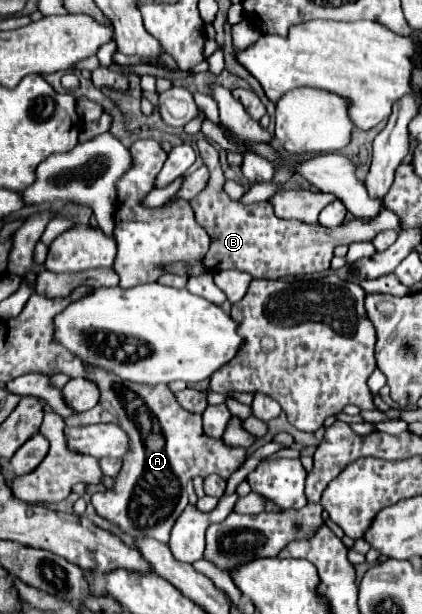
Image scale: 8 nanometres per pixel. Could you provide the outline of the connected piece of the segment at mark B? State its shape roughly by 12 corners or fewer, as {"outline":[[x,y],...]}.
{"outline":[[218,152],[190,200],[212,238],[202,264],[252,278],[324,272],[338,244],[398,230],[398,216],[338,228],[276,218],[224,192]]}

